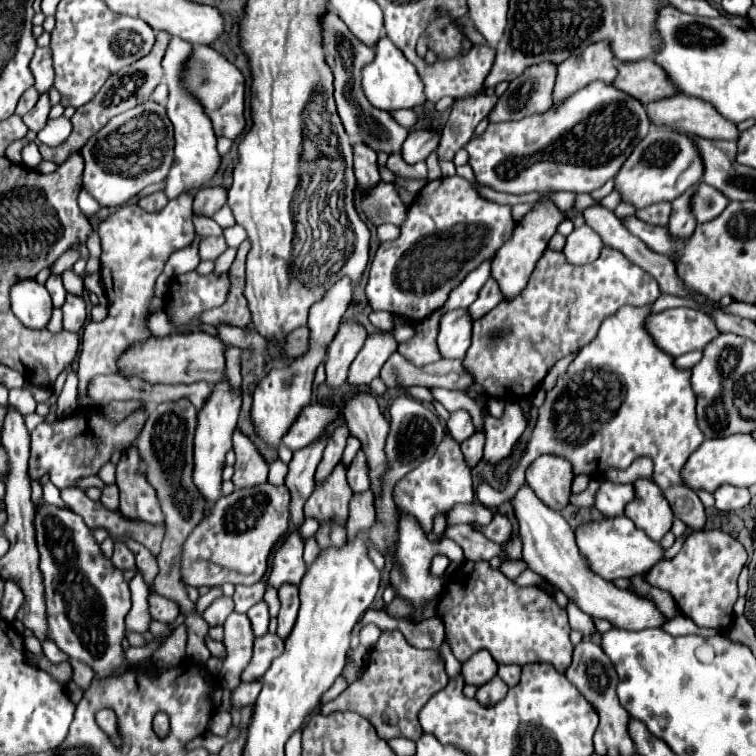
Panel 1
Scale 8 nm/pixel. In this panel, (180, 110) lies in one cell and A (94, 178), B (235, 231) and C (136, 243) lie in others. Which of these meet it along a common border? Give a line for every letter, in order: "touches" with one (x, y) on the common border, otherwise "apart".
A: touches (173, 142)
B: apart
C: touches (180, 194)

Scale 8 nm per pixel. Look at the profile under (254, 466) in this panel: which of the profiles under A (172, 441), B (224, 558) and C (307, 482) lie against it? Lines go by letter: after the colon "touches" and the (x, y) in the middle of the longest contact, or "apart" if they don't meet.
A: apart
B: touches (251, 485)
C: apart

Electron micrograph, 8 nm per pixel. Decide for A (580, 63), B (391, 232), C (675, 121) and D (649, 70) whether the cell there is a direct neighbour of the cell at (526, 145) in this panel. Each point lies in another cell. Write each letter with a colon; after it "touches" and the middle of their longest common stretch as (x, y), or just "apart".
A: touches (583, 87)
B: apart
C: touches (649, 116)
D: touches (628, 94)

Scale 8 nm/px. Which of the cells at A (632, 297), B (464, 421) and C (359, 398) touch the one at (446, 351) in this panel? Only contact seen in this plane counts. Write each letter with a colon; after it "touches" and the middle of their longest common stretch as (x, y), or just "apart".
A: touches (470, 342)
B: apart
C: apart

